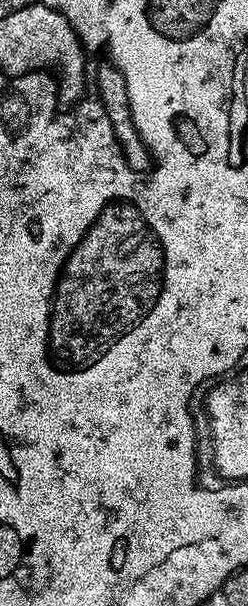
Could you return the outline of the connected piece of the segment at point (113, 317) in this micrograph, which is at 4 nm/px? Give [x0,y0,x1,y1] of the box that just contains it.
[49,194,169,376]

